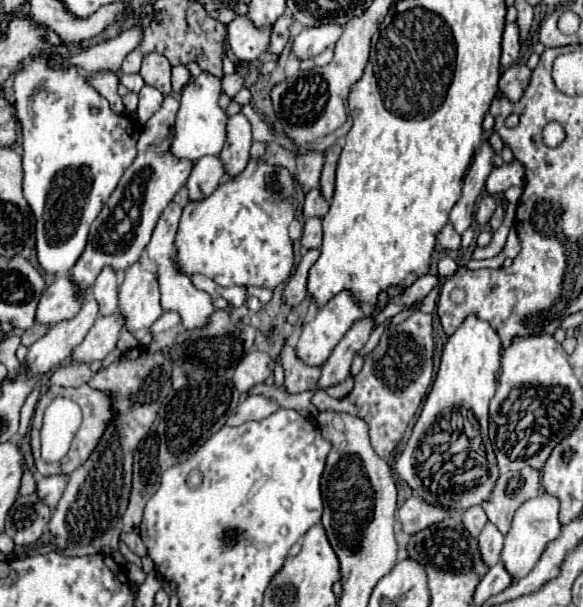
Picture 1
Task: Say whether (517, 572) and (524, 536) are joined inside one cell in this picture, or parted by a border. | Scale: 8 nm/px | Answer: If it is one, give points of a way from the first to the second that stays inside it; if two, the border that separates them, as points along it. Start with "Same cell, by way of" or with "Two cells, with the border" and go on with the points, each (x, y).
Same cell, by way of (514, 561)

